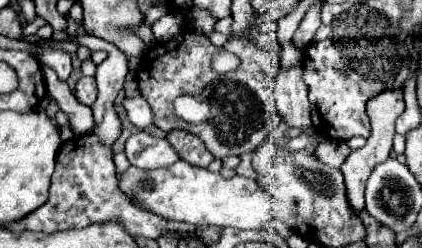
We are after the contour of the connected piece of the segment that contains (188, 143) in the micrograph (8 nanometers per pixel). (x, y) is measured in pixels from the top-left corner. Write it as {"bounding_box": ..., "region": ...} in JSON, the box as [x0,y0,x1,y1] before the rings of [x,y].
{"bounding_box":[166,129,214,167],"region":[[[174,129],[166,135],[166,139],[176,147],[176,151],[180,151],[180,157],[190,165],[208,167],[214,161],[214,155],[204,147],[202,139],[198,139],[198,135],[194,133],[184,133],[182,129]]]}

